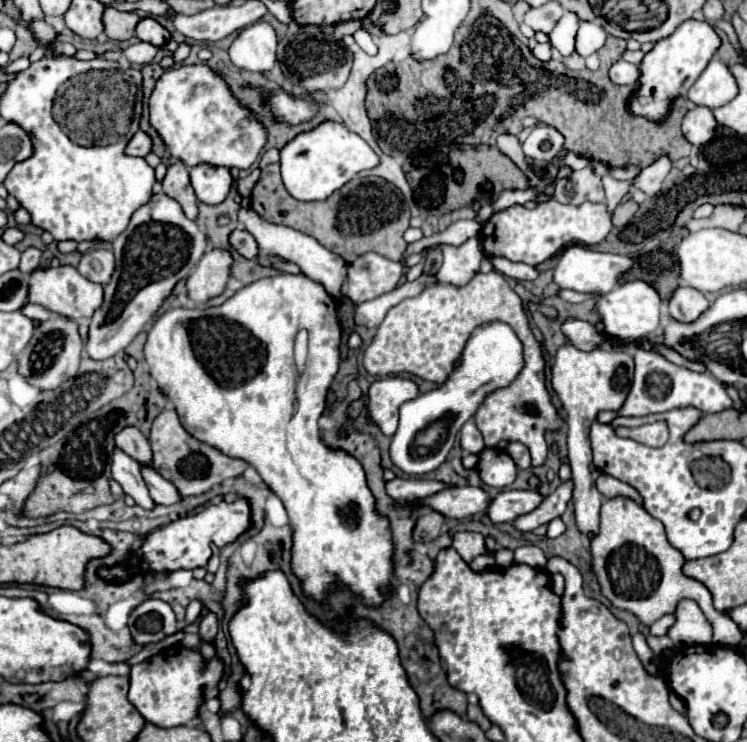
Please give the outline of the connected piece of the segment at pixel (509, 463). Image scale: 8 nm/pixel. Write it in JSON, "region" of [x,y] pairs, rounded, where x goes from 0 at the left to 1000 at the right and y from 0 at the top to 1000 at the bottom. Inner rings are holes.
{"region":[[[648,604],[640,612],[640,628],[637,628],[645,650],[659,658],[677,658],[691,647],[693,631],[688,620],[667,604]]]}

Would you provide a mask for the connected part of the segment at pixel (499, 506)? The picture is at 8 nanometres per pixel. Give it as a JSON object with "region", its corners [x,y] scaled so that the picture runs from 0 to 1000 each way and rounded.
{"region":[[[672,660],[661,668],[651,685],[651,695],[661,706],[685,704],[696,693],[712,690],[728,671],[712,660]]]}

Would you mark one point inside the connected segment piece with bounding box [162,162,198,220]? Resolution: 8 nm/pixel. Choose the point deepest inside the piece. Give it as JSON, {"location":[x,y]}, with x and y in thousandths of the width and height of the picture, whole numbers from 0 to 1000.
{"location":[236,248]}

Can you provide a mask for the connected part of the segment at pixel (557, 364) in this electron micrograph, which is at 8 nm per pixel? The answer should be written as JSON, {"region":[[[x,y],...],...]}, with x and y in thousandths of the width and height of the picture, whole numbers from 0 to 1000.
{"region":[[[755,464],[747,469],[742,491],[739,491],[739,520],[747,531],[752,550],[758,555],[760,571],[760,623],[766,628],[766,652],[768,652],[768,674],[771,674],[771,701],[779,720],[801,717],[801,693],[806,682],[806,666],[798,660],[798,644],[803,633],[793,625],[790,609],[790,571],[809,553],[830,553],[846,518],[849,485],[838,472],[819,472],[809,466],[798,466],[790,474],[774,472],[766,464]]]}

